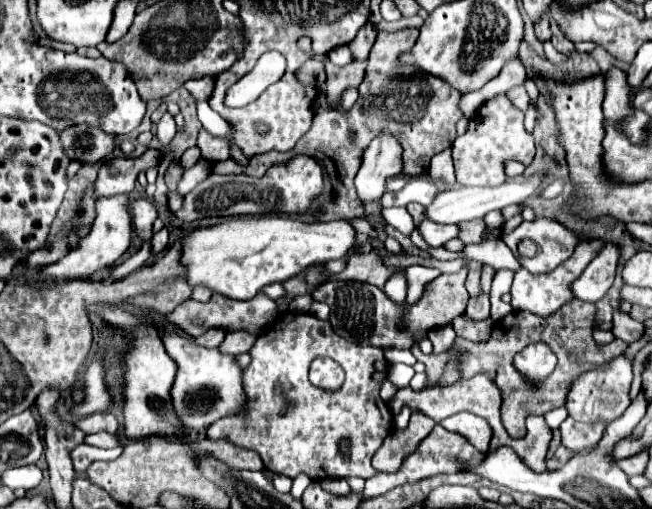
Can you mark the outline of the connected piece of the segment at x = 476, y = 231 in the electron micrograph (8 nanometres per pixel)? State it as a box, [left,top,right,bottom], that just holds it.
[460,219,484,243]

